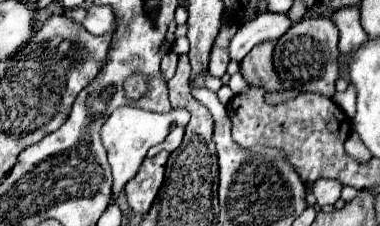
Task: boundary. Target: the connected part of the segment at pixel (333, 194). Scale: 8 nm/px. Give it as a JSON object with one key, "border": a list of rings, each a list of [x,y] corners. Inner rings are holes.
{"border":[[[318,179],[312,185],[312,193],[314,193],[316,203],[320,207],[330,205],[330,203],[336,203],[340,199],[340,191],[342,191],[342,185],[336,183],[336,181],[330,181],[330,179]]]}

